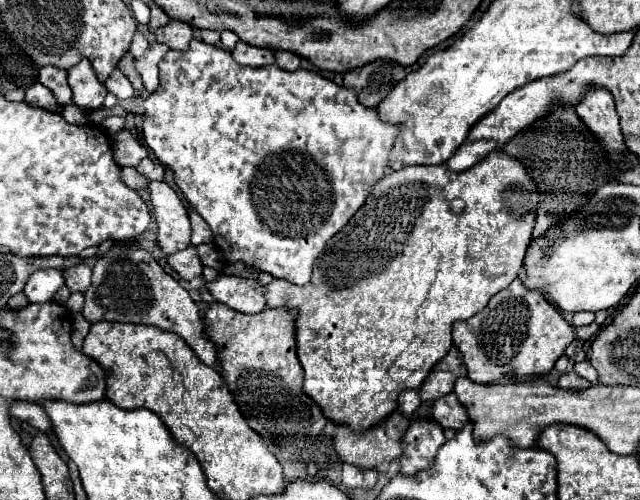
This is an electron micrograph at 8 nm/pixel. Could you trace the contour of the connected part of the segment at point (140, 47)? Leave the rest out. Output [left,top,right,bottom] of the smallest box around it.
[129,31,149,57]

